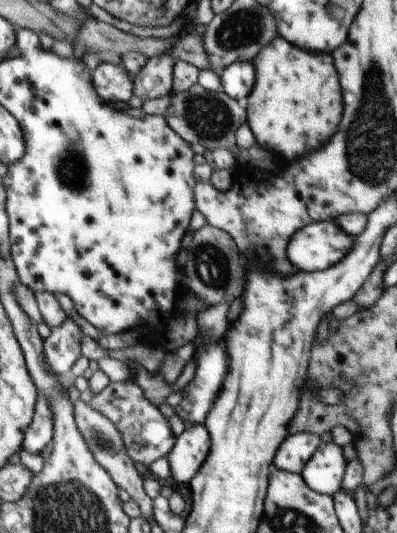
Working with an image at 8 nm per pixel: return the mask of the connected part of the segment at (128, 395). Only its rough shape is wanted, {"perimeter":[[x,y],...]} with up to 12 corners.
{"perimeter":[[132,379],[88,404],[115,425],[127,455],[149,467],[176,437]]}

